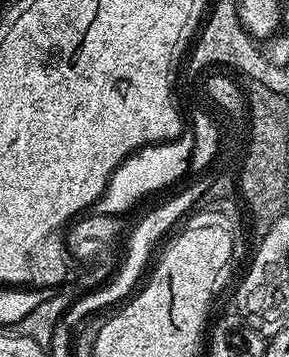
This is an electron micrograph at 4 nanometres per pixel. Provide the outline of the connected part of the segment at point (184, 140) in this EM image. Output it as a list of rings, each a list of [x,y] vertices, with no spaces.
[[[182,131],[173,141],[162,141],[159,145],[148,145],[137,153],[132,153],[118,166],[106,191],[97,199],[95,212],[102,216],[123,218],[127,209],[132,209],[147,193],[156,193],[167,185],[172,185],[185,172],[189,172],[197,145],[195,132]]]

